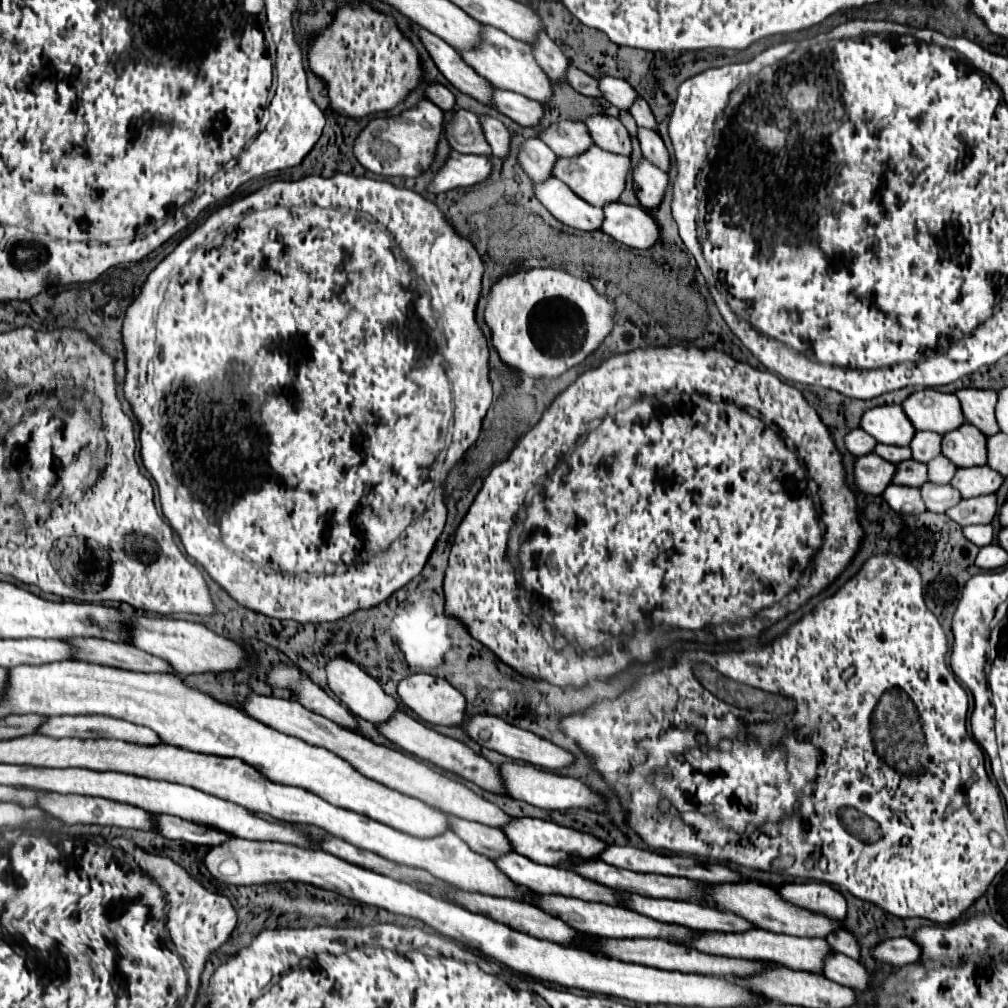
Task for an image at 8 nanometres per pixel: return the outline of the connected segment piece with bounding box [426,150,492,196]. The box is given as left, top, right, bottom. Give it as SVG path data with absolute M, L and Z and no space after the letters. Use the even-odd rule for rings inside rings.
M450 152L450 158L446 164L438 170L434 180L428 184L430 194L444 194L452 188L460 186L474 186L482 180L488 178L492 170L492 164L486 156L474 156L474 154L460 154L460 152Z

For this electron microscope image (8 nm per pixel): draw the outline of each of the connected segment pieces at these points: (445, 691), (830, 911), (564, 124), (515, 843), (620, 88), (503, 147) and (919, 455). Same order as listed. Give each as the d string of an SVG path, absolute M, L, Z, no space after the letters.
M412 674L396 686L400 700L430 724L458 726L464 720L464 696L444 678Z
M816 882L786 884L778 890L778 894L782 900L786 900L798 908L828 916L834 922L844 922L844 918L846 918L844 896L828 884L816 884Z
M560 120L558 124L540 128L538 136L558 156L576 156L594 144L586 126L574 120Z
M512 818L506 826L500 828L512 850L522 854L522 856L528 856L530 860L536 860L538 864L546 864L546 866L554 866L554 864L560 864L562 860L568 860L568 858L596 858L602 848L606 848L606 844L598 838L594 838L592 834L584 834L584 832L578 832L578 830L572 830L572 828L564 828L556 822L550 822L550 820L538 820L538 818Z
M600 76L598 88L602 92L602 98L620 110L628 110L632 106L632 100L638 96L638 92L628 82L614 76Z
M476 114L478 120L480 120L480 126L482 126L482 132L492 148L492 154L494 156L506 156L508 154L508 146L510 146L510 134L506 130L506 126L496 120L494 116L488 116L488 114Z
M916 432L910 442L912 458L916 462L932 460L934 456L940 454L940 440L942 440L942 436L936 432Z

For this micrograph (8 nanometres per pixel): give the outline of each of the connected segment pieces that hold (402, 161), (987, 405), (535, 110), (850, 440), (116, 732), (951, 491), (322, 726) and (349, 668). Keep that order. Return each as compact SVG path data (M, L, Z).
M418 100L400 114L370 120L354 140L354 156L366 170L378 176L418 176L432 164L440 132L442 110L430 100Z
M964 388L956 392L964 418L976 426L984 436L992 436L998 432L998 424L994 418L996 406L996 392L994 390L978 390L978 388Z
M494 88L492 92L492 104L496 112L512 118L520 126L538 126L544 110L540 102L534 102L530 98L524 98L522 94Z
M854 428L852 432L848 432L848 436L844 436L844 444L850 454L864 456L872 452L872 448L876 446L876 440L870 434L866 434L862 428Z
M50 716L36 732L52 738L120 738L134 744L160 744L150 728L108 716Z
M932 482L922 484L920 494L922 494L926 508L932 512L946 512L948 508L958 504L962 498L960 492L956 492L956 488L952 488L948 484L940 486L940 484L932 484Z
M252 694L246 696L242 702L242 712L246 712L250 718L264 722L270 728L276 728L284 734L296 736L312 746L322 746L328 748L330 752L336 752L336 756L340 756L342 760L346 760L352 768L356 768L360 774L364 774L370 780L376 780L388 788L394 788L406 796L418 798L438 810L456 814L464 820L474 820L480 824L488 824L494 828L500 828L502 824L506 824L510 820L508 814L504 814L496 804L488 802L486 798L474 794L472 790L468 790L464 784L446 778L444 774L432 770L430 766L426 766L422 760L412 758L400 750L394 748L386 748L386 746L378 746L370 740L366 740L364 736L342 728L340 724L310 712L308 708L304 708L302 704L298 704L296 700L282 700L282 698L274 698L274 696L260 696L260 694Z
M334 656L332 660L326 662L326 680L330 690L340 698L340 702L344 706L348 706L348 710L352 710L354 714L358 714L360 718L368 720L368 722L380 722L380 720L388 720L392 716L392 712L398 708L398 702L384 694L384 690L380 688L380 684L368 676L356 662L352 662L346 656Z

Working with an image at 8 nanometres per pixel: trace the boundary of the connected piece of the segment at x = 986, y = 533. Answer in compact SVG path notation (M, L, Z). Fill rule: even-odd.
M964 526L962 532L976 546L986 546L986 544L990 544L994 540L992 526Z

